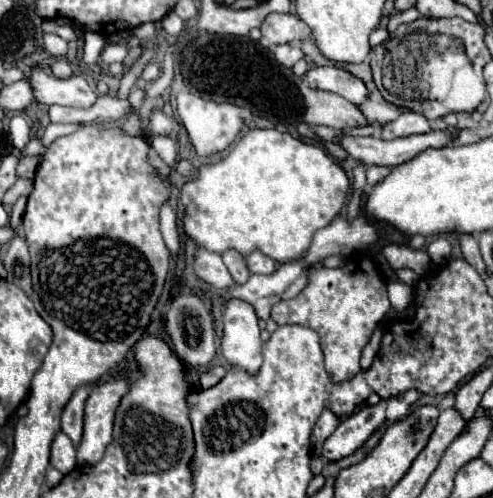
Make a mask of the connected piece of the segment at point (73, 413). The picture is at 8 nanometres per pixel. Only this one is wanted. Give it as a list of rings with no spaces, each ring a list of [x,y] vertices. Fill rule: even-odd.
[[[85,386],[77,388],[71,396],[71,400],[67,402],[63,416],[61,416],[61,430],[71,438],[71,442],[77,446],[83,434],[83,408],[85,408],[85,400],[87,400],[89,392]]]

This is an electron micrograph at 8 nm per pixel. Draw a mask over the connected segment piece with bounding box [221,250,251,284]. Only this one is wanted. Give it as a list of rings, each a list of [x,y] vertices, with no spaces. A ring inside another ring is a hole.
[[[227,250],[227,252],[223,252],[221,256],[223,256],[223,262],[225,262],[225,266],[229,268],[233,280],[235,280],[237,284],[245,284],[245,282],[249,280],[249,276],[251,276],[245,258],[243,258],[239,252],[235,252],[235,250]]]

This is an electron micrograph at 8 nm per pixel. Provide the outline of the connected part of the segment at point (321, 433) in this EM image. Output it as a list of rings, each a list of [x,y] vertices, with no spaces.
[[[329,408],[323,410],[321,418],[317,420],[315,428],[313,428],[313,434],[311,434],[311,448],[313,448],[313,454],[315,456],[321,456],[321,448],[323,448],[323,442],[335,432],[335,428],[341,424],[341,418],[335,416]]]

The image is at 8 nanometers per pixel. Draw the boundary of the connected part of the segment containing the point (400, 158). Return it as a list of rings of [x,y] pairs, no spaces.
[[[437,130],[421,136],[407,136],[407,138],[395,138],[395,140],[381,140],[373,136],[341,136],[335,142],[341,144],[351,158],[367,166],[375,164],[375,166],[391,168],[415,158],[427,148],[449,146],[451,134]]]

